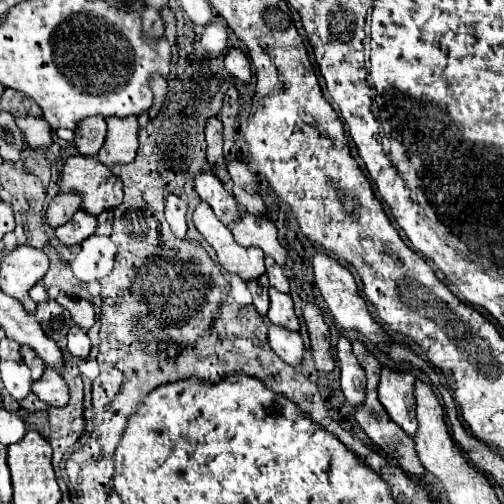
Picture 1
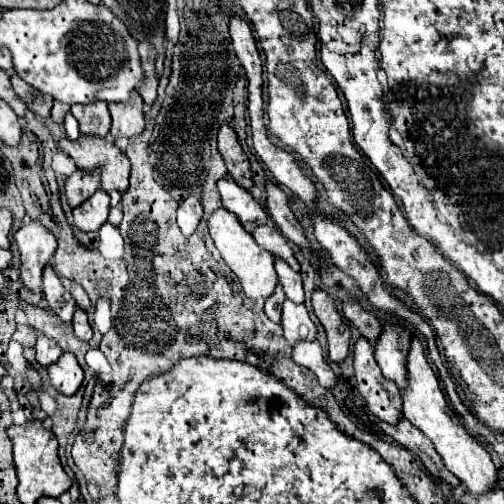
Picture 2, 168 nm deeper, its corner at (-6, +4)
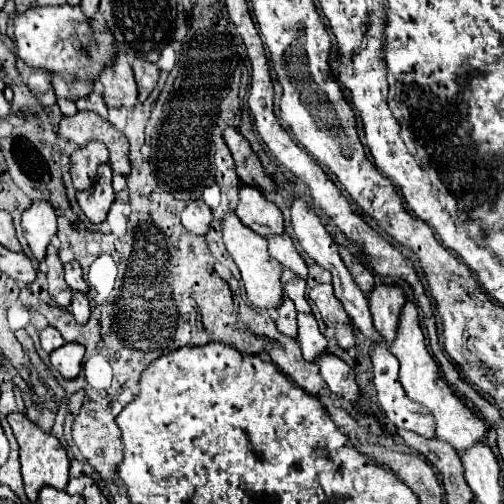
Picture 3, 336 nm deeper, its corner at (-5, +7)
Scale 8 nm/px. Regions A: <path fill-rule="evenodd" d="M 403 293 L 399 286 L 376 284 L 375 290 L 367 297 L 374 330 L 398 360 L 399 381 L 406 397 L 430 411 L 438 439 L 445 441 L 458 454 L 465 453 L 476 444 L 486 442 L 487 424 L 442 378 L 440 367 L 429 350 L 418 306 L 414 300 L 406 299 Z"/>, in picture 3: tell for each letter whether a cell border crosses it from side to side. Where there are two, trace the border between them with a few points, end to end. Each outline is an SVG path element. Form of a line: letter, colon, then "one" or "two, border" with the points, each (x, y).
A: two, border (407, 299), (400, 310), (396, 336), (387, 347)

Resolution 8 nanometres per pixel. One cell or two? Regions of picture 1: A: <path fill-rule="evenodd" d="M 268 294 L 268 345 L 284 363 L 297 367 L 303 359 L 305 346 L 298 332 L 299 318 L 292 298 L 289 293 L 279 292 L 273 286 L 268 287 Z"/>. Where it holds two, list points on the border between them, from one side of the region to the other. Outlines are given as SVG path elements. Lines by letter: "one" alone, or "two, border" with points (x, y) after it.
A: two, border (269, 323), (271, 322), (288, 330), (297, 331)

